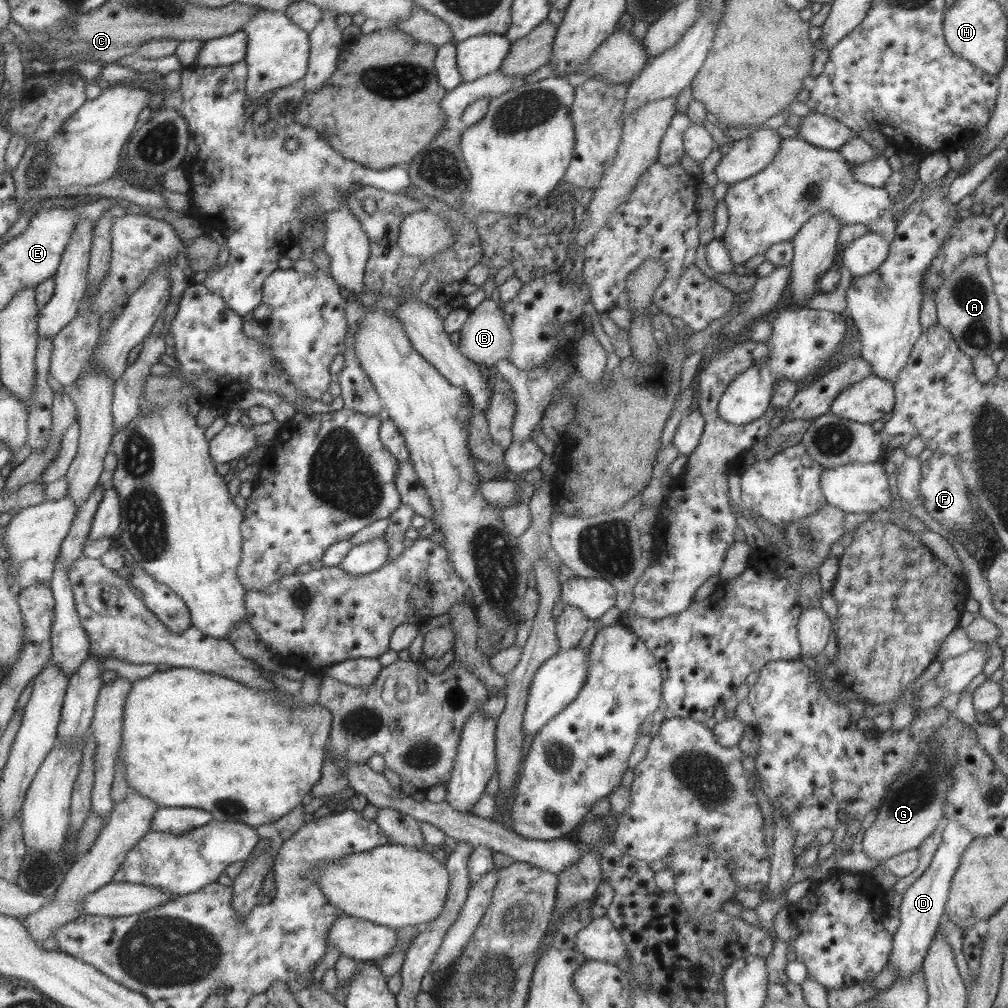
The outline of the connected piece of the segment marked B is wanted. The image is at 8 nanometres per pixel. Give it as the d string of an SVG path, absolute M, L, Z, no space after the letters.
M492 294L484 298L479 305L470 311L467 320L461 326L458 351L467 360L477 366L495 366L498 360L508 359L511 336L504 323L504 312L501 303Z

